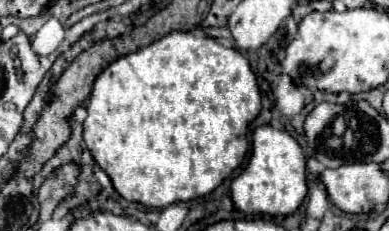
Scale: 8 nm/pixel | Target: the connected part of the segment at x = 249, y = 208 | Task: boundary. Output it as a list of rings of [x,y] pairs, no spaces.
[[[271,124],[257,126],[253,130],[253,150],[249,164],[231,182],[231,198],[235,206],[245,214],[291,214],[307,196],[307,172],[301,146],[285,130],[277,130]]]

